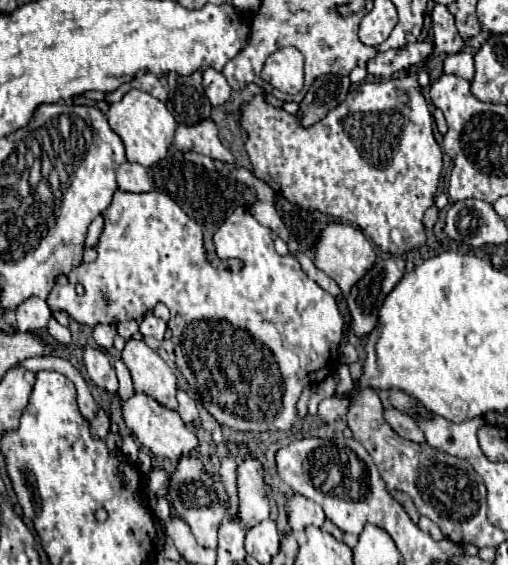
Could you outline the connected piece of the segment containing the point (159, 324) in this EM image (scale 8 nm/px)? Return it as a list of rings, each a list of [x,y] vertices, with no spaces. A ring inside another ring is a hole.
[[[149,312],[149,314],[143,318],[141,326],[139,326],[139,332],[141,332],[143,336],[155,336],[157,340],[163,340],[165,330],[167,330],[167,324],[165,324],[161,318],[157,318],[153,312]]]

